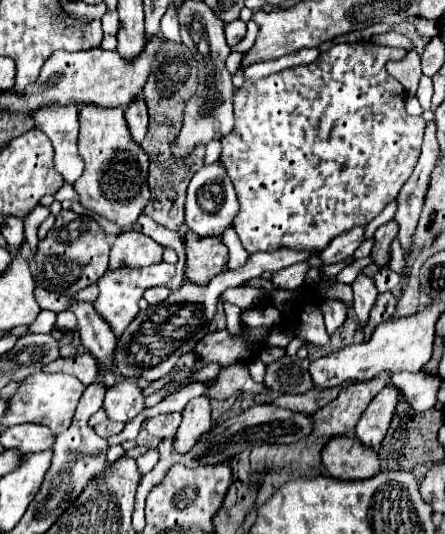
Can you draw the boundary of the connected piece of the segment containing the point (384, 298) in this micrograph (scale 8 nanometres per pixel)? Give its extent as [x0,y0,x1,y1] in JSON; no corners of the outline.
[363,293,395,341]

